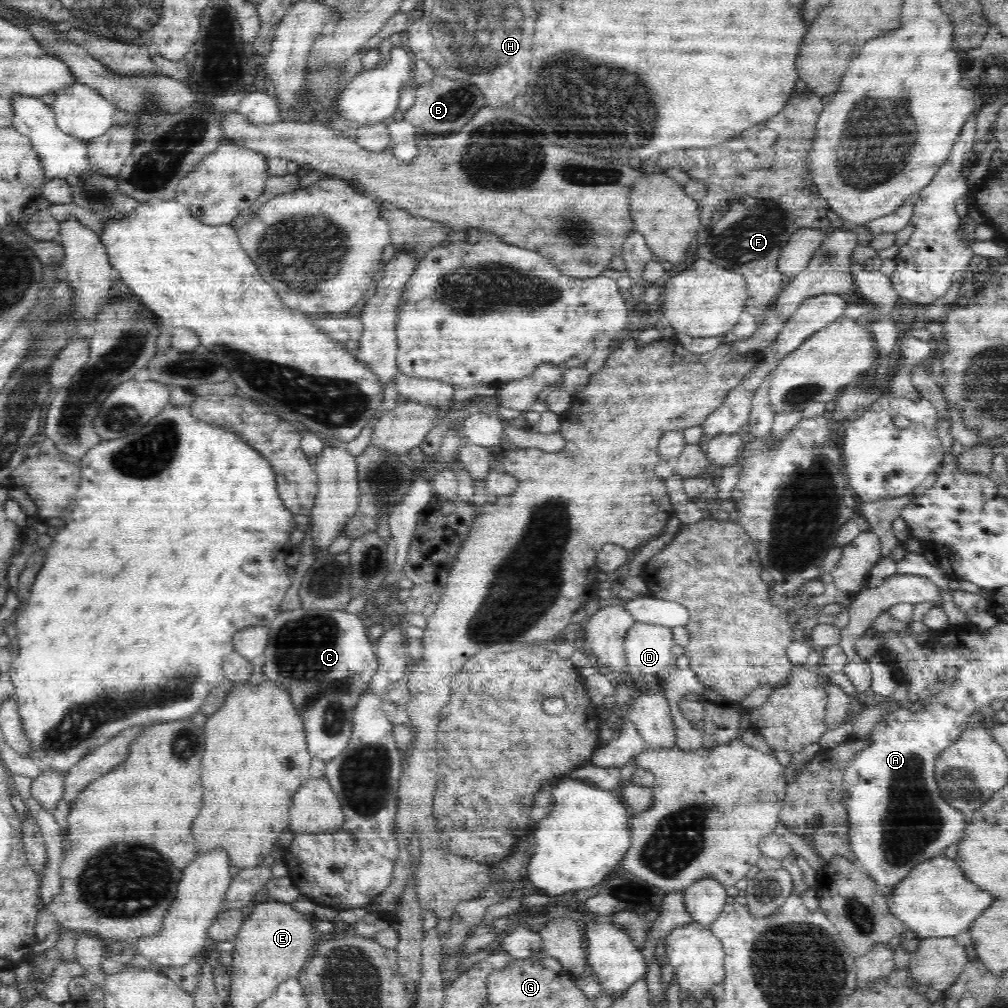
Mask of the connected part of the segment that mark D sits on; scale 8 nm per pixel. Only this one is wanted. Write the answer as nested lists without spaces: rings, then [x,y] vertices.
[[[635,623],[624,638],[624,653],[627,661],[626,674],[635,684],[647,682],[658,688],[658,678],[666,680],[671,670],[676,669],[677,659],[673,657],[672,629],[659,625]]]

